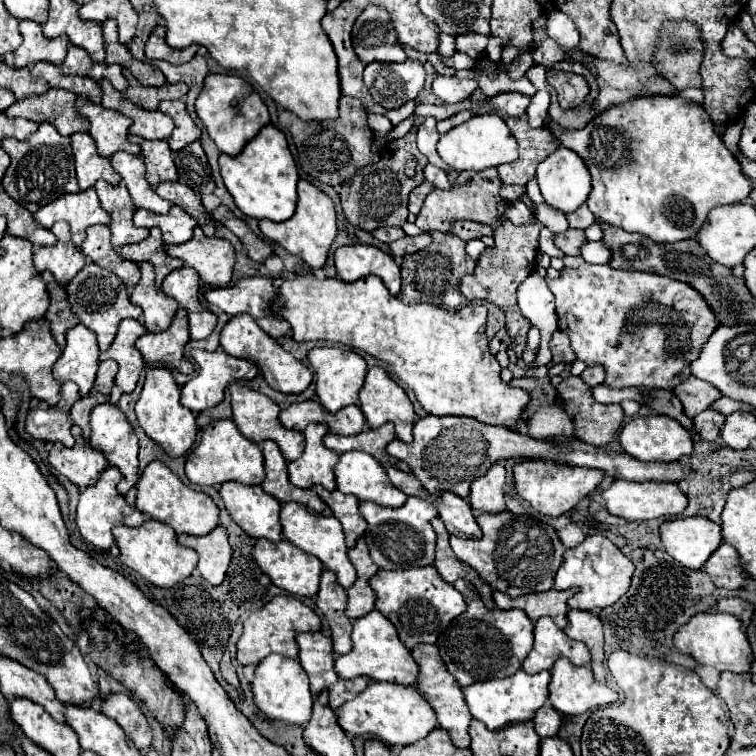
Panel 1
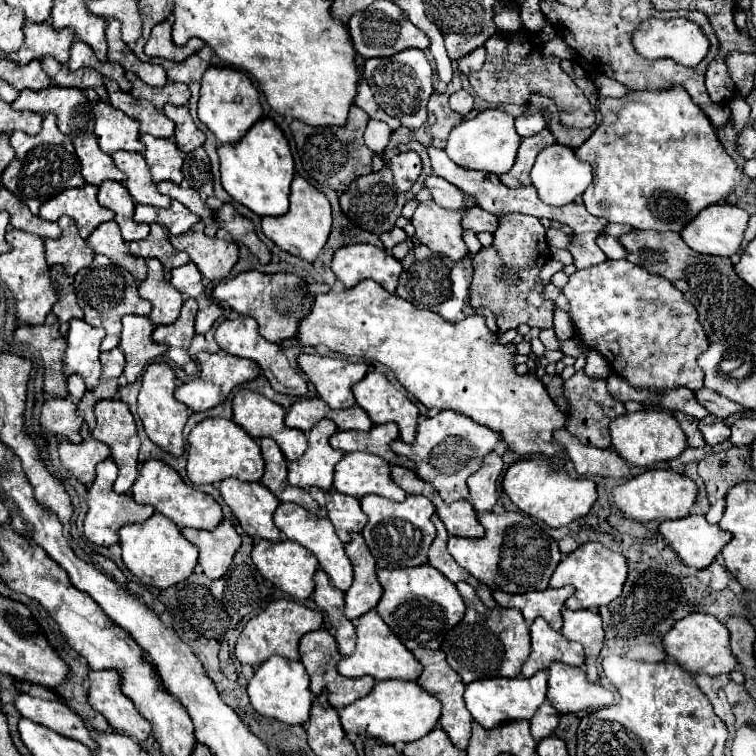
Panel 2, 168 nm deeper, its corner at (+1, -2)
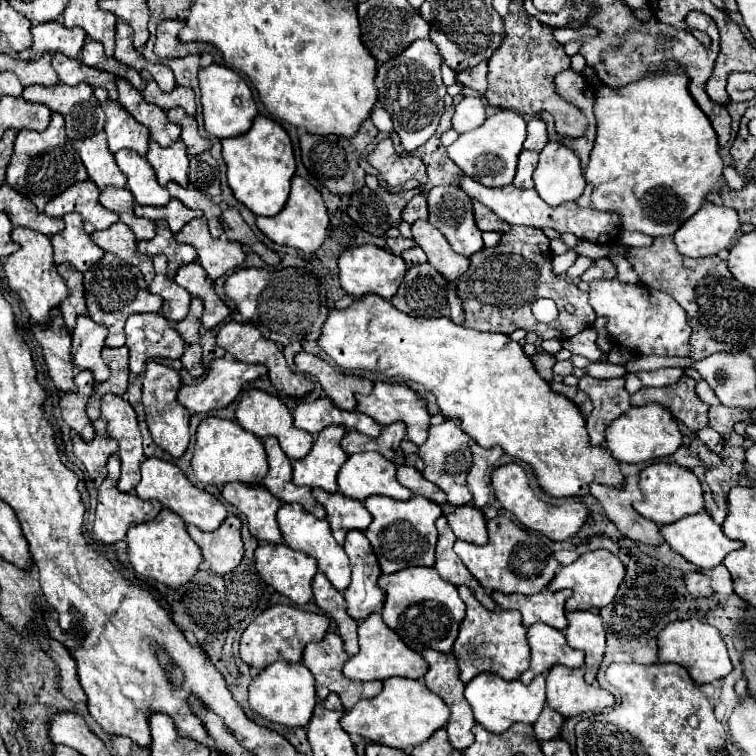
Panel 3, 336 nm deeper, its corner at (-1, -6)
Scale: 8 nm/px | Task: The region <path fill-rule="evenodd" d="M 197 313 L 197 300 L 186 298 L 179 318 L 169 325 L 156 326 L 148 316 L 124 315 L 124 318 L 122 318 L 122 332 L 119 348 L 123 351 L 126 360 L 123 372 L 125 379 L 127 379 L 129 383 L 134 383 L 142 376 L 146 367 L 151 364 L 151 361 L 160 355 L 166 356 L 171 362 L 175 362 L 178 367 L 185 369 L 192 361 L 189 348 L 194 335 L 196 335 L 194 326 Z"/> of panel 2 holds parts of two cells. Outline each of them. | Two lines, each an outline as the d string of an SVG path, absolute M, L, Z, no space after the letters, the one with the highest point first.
M186 298L179 318L169 325L158 325L152 334L153 340L167 345L166 358L185 369L192 361L189 348L196 335L194 326L198 304L196 299Z
M129 314L122 318L119 348L125 355L126 365L123 375L129 383L134 383L142 376L155 357L166 356L167 345L152 338L155 329L156 325L148 316Z

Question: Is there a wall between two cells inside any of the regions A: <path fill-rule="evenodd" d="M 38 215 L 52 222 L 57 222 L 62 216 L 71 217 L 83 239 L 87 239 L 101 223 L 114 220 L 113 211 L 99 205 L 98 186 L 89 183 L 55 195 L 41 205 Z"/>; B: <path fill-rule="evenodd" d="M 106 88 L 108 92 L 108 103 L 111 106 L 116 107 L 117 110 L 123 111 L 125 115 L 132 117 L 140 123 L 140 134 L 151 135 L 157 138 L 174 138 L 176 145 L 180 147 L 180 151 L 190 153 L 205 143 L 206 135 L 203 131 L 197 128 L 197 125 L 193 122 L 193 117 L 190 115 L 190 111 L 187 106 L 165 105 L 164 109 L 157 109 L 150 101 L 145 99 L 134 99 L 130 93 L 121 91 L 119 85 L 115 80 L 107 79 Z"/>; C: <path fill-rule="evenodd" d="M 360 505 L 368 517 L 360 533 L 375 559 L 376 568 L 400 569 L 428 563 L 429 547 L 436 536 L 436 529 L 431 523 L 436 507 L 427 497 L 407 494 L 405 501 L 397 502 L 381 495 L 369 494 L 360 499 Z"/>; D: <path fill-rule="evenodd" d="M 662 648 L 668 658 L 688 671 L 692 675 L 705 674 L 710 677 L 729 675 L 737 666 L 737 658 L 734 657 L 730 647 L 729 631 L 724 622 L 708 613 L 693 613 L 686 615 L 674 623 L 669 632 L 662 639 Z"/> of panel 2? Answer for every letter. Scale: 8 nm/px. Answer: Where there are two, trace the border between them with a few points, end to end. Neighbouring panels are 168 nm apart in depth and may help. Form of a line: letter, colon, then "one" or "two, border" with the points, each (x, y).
A: one
B: two, border (161, 110), (174, 124), (174, 137)
C: one
D: one

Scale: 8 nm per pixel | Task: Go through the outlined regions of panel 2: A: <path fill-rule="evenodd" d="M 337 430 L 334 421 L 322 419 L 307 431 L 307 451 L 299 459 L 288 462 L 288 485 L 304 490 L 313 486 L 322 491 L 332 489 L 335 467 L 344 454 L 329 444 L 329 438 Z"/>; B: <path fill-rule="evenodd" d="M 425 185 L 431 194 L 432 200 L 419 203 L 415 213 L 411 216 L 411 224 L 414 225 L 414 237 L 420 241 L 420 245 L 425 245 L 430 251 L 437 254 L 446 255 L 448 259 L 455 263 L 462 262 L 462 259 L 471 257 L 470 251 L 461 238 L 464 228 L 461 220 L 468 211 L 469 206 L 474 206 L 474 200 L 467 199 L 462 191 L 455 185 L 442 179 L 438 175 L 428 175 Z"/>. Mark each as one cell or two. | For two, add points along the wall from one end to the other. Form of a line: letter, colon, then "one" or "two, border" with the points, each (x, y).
A: one
B: two, border (467, 199), (459, 209), (445, 208), (431, 200)

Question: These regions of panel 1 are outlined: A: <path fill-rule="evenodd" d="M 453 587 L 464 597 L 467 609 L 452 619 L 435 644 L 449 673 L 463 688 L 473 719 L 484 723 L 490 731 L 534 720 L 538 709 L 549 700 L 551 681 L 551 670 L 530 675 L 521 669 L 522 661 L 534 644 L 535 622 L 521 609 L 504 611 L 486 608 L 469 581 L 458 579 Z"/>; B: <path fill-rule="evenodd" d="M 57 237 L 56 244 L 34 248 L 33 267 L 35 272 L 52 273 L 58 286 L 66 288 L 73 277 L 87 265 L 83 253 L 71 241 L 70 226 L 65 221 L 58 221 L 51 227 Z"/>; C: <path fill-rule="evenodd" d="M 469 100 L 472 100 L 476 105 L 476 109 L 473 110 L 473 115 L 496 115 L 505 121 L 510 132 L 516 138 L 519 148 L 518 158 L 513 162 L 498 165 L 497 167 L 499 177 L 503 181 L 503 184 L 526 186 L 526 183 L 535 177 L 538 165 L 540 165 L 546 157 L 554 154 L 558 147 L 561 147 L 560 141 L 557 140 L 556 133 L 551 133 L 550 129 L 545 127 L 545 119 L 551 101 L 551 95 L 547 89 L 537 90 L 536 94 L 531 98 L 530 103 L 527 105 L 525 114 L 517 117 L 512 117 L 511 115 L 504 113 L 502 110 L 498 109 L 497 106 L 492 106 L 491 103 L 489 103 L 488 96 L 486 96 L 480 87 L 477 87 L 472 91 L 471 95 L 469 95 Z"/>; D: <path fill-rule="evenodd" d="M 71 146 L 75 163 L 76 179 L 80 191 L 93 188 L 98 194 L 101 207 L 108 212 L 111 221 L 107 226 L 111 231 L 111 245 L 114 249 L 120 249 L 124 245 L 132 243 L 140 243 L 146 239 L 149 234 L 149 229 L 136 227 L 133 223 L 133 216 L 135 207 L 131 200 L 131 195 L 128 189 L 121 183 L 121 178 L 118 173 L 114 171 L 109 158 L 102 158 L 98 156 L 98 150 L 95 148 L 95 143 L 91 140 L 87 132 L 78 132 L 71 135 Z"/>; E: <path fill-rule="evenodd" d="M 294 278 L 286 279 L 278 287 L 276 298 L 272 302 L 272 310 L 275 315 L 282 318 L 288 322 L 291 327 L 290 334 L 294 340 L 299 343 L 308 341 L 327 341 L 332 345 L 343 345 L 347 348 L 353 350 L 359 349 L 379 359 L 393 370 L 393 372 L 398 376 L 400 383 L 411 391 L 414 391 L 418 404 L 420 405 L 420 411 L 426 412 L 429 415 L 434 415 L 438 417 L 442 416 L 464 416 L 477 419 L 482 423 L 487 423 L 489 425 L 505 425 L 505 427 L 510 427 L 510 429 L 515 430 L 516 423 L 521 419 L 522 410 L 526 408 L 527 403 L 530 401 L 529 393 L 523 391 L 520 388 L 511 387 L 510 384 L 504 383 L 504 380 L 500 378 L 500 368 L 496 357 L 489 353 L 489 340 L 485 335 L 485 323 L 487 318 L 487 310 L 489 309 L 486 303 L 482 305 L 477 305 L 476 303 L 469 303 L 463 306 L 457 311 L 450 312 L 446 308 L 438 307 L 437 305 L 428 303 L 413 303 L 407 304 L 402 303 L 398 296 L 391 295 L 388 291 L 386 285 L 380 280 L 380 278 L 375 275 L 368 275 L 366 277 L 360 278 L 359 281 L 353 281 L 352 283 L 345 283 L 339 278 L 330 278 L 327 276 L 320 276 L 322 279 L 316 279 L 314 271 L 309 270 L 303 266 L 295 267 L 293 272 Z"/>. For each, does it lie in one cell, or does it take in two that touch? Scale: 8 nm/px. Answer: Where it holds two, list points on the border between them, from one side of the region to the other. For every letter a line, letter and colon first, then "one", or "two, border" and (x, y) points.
A: two, border (520, 668), (509, 676), (489, 678), (463, 688)
B: one
C: two, border (524, 114), (527, 116), (527, 122), (532, 126), (544, 126)
D: two, border (120, 183), (111, 184), (106, 180), (99, 179), (93, 187)
E: one

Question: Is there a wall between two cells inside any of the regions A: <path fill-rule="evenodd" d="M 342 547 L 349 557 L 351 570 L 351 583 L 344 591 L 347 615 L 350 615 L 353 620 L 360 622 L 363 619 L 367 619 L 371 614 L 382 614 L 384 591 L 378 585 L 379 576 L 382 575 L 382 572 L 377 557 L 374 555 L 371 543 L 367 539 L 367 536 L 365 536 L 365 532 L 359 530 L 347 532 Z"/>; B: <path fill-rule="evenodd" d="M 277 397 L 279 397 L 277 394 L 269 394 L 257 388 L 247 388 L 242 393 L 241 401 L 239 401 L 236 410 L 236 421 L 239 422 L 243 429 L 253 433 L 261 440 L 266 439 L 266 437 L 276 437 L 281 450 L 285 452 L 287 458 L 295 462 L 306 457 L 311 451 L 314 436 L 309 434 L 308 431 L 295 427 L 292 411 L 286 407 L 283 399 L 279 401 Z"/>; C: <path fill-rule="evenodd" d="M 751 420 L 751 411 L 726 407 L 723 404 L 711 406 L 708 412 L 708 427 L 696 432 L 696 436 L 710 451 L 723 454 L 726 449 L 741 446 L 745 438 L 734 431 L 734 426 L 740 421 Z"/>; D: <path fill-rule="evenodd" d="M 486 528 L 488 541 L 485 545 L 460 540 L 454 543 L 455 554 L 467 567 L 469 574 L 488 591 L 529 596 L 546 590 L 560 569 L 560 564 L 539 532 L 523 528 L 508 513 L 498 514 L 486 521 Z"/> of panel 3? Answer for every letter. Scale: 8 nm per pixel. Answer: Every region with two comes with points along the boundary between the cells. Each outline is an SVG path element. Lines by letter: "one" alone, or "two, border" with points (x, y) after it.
A: one
B: one
C: two, border (708, 426), (722, 438), (725, 449)
D: one

